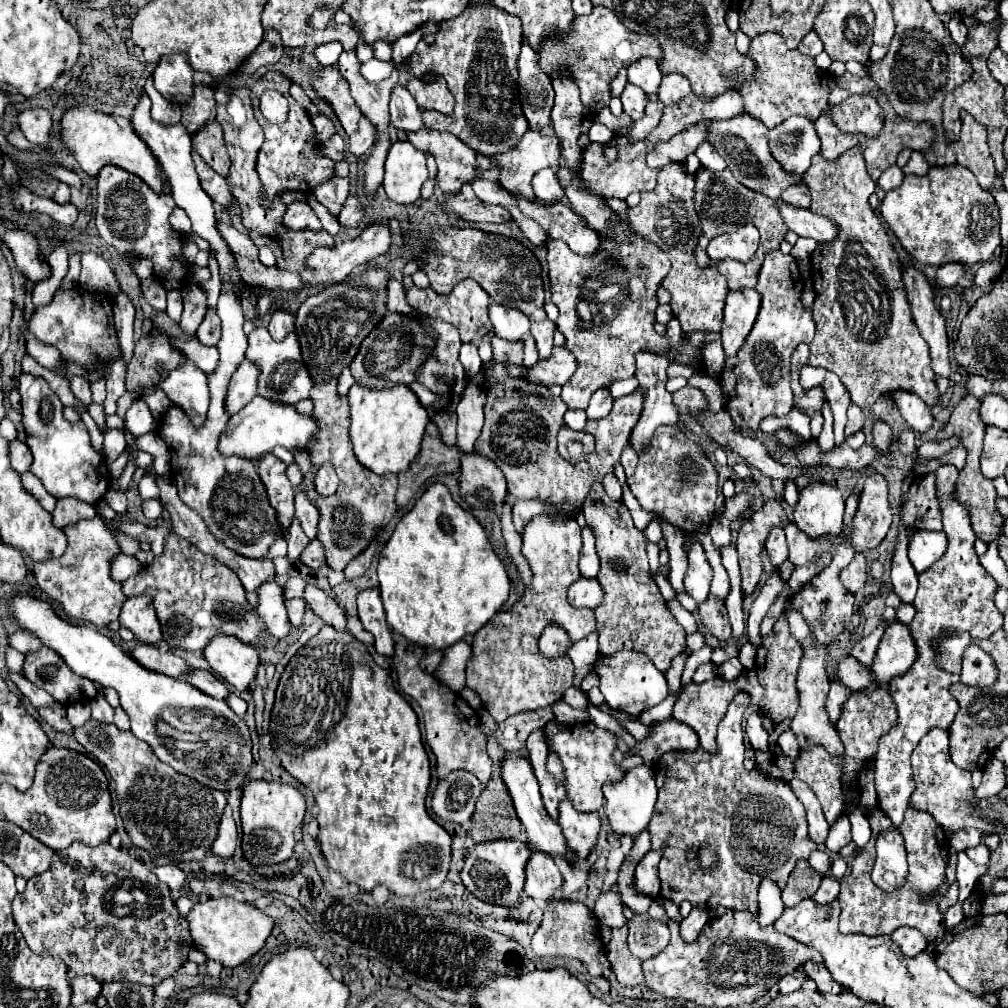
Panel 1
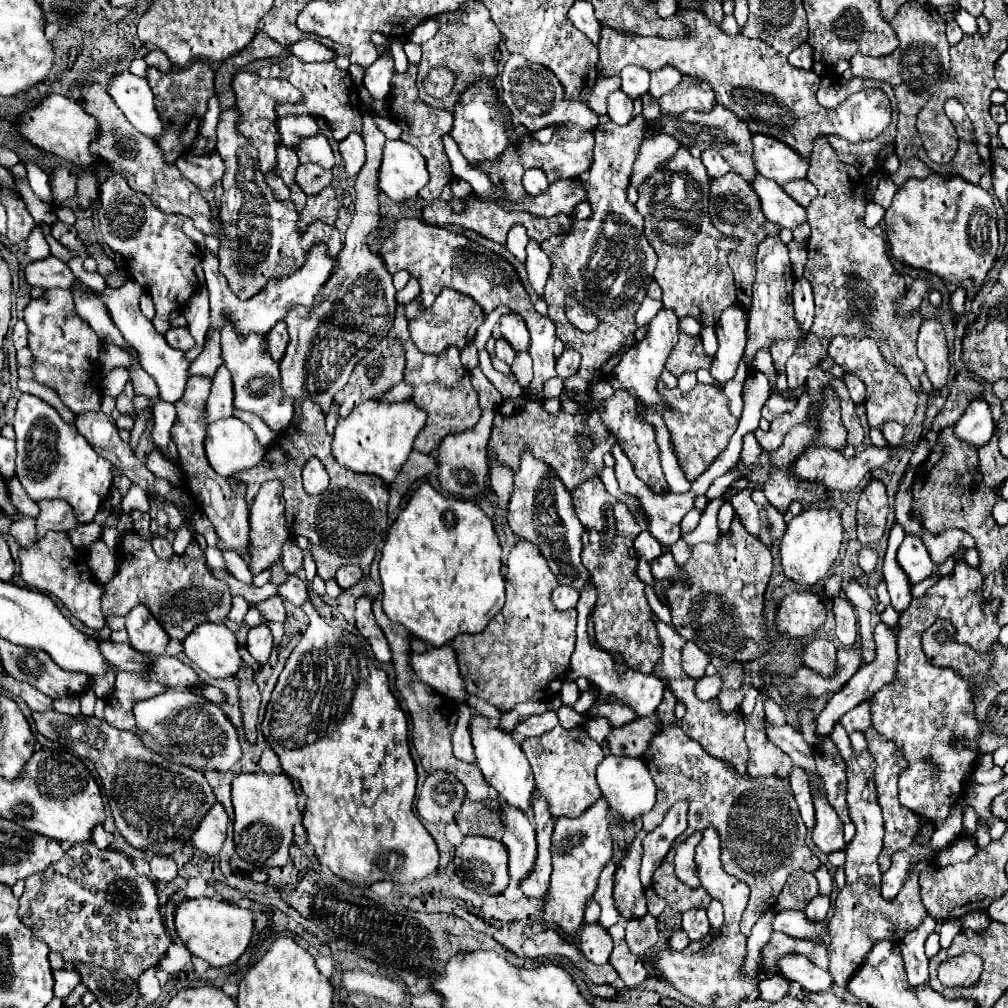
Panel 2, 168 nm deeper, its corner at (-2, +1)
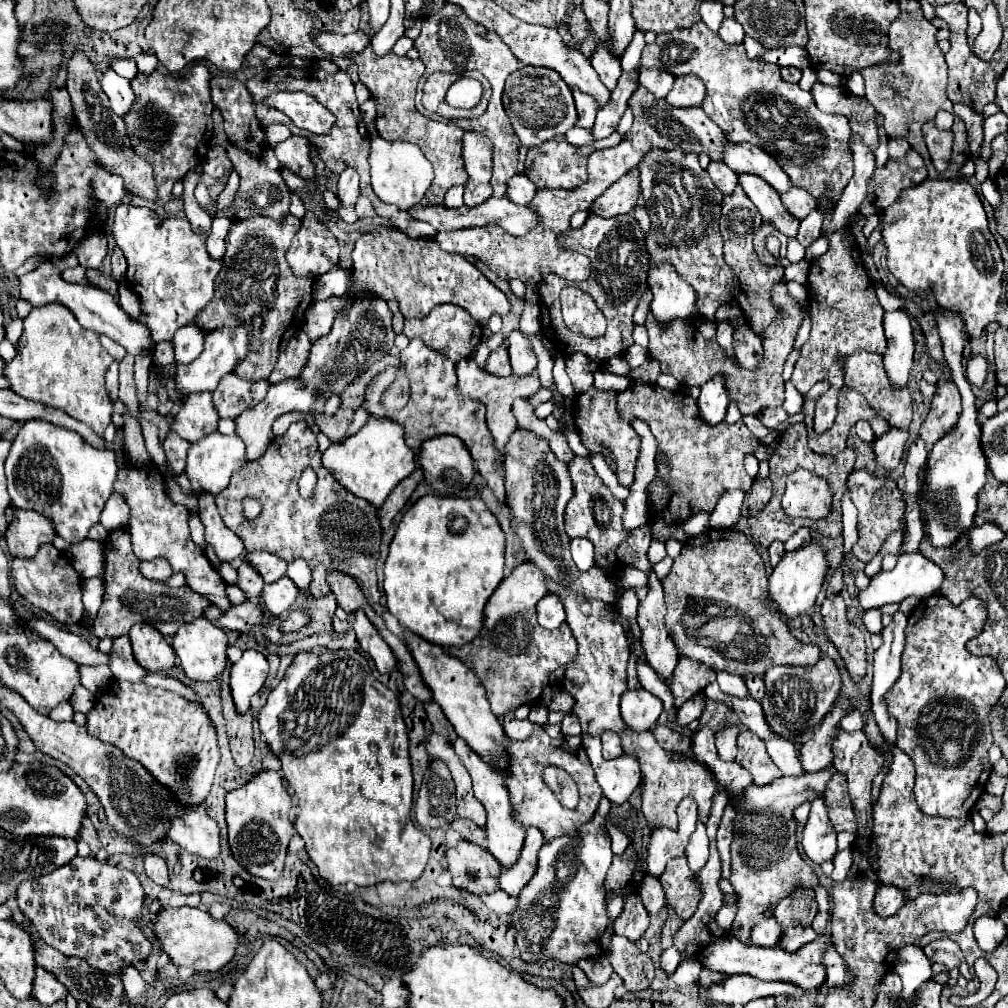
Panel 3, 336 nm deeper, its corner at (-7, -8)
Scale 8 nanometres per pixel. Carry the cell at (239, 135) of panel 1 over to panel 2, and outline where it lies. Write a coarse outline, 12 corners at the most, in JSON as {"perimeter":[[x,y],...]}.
{"perimeter":[[224,109],[220,271],[238,299],[296,271],[306,247],[342,249],[334,225],[298,229]]}

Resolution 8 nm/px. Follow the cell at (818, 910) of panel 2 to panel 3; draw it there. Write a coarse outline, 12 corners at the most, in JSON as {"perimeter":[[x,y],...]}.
{"perimeter":[[785,928],[779,948],[795,952],[815,940],[813,928]]}

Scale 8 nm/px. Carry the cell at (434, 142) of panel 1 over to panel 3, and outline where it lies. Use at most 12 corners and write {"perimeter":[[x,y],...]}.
{"perimeter":[[557,136],[527,152],[537,190],[575,190],[587,156]]}

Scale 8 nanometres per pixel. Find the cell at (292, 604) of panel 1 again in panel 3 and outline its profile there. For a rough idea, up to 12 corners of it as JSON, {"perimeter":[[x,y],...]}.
{"perimeter":[[243,602],[219,618],[223,630],[255,630],[263,624],[261,606]]}

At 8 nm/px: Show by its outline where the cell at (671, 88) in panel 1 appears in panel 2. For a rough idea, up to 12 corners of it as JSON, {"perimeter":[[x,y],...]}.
{"perimeter":[[674,67],[652,73],[648,93],[652,99],[674,91],[682,73]]}

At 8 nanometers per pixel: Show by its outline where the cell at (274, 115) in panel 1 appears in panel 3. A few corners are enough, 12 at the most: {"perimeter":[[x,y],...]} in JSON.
{"perimeter":[[283,124],[265,126],[267,146],[275,148],[291,136]]}

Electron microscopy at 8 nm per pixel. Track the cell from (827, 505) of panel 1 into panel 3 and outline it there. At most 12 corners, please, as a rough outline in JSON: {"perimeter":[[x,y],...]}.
{"perimeter":[[815,542],[787,552],[767,596],[783,620],[815,604],[827,574]]}

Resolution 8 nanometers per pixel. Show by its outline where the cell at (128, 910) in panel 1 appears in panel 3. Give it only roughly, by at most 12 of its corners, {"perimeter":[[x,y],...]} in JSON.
{"perimeter":[[75,856],[17,886],[45,944],[101,972],[151,952],[129,870]]}

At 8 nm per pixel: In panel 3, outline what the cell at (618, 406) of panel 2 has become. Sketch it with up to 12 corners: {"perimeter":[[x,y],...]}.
{"perimeter":[[595,388],[577,402],[575,426],[589,454],[605,448],[621,486],[633,482],[639,436]]}

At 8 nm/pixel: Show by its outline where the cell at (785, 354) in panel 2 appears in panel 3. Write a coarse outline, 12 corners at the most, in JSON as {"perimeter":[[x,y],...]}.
{"perimeter":[[739,186],[723,198],[719,226],[735,301],[753,332],[781,314],[771,286],[783,267],[761,264],[753,234],[763,220]]}

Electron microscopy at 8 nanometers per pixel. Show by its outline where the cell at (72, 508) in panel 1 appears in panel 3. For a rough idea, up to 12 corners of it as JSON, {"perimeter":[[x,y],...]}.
{"perimeter":[[15,510],[7,528],[13,556],[31,556],[55,528],[31,510]]}

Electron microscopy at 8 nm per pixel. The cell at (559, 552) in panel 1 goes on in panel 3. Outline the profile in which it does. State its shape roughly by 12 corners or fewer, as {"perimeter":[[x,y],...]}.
{"perimeter":[[535,564],[515,566],[483,630],[451,654],[495,716],[527,718],[549,674],[575,658],[567,624],[545,630]]}

